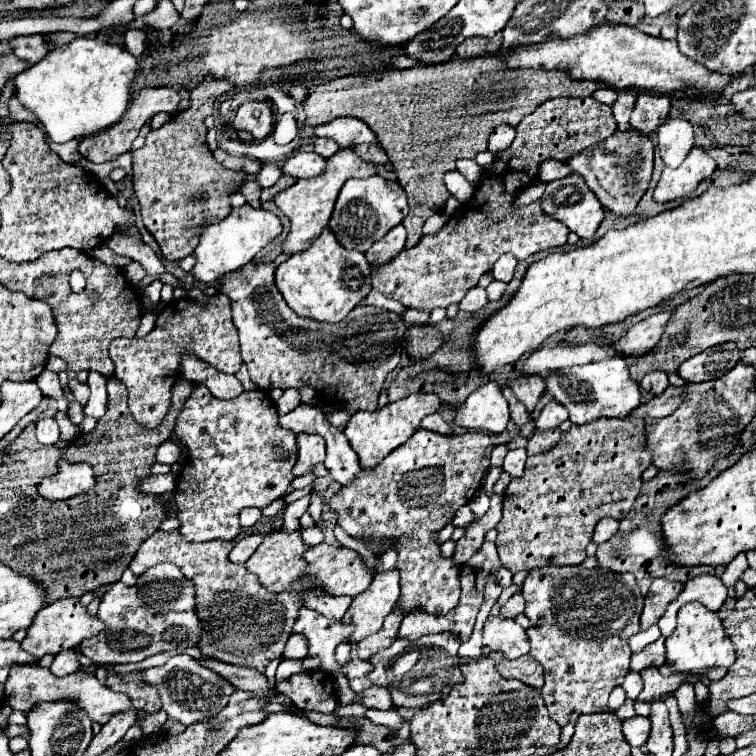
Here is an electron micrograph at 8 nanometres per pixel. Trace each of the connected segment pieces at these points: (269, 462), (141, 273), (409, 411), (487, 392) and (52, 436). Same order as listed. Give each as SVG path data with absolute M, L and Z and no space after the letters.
M202 383L194 385L192 395L186 399L180 415L176 417L174 435L180 445L186 447L188 461L182 467L176 489L172 493L170 505L176 509L176 519L180 521L180 535L188 541L212 541L212 539L234 539L240 533L238 513L244 507L264 509L274 499L282 497L294 479L292 467L296 463L296 435L280 427L278 411L274 401L266 391L254 389L226 401L218 401L210 395L208 387Z
M130 263L128 267L124 267L124 275L126 275L126 279L128 279L128 283L132 283L132 285L138 285L144 277L146 277L146 271L140 267L140 263Z
M414 393L400 401L388 403L386 407L376 409L376 411L356 411L350 417L344 433L346 433L352 449L360 457L360 467L364 467L364 469L376 467L390 451L394 451L404 441L408 441L412 437L412 433L418 431L422 417L434 413L438 409L438 405L440 405L440 399L434 393Z
M496 383L478 387L468 399L456 409L454 423L464 429L478 429L488 433L502 433L510 421L508 403Z
M44 417L36 423L36 437L40 443L44 445L54 445L60 437L60 431L58 431L58 425L52 417Z

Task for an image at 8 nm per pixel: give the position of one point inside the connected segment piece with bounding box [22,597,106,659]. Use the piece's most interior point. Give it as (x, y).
(66, 623)

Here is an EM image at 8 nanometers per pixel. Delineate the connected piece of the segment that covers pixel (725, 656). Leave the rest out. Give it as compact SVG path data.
M686 603L678 611L678 625L666 639L666 659L676 665L676 671L702 673L708 667L730 667L734 663L734 647L728 639L718 611L708 611L702 603Z

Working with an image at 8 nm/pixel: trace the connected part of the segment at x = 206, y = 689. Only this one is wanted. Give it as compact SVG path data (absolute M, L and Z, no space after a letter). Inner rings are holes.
M186 653L170 657L160 667L148 667L134 673L140 673L146 685L156 687L162 701L162 711L166 711L170 719L176 719L184 725L200 723L200 719L212 719L212 715L220 713L228 705L228 699L236 691L236 687L228 679L208 667L202 667L196 659Z

